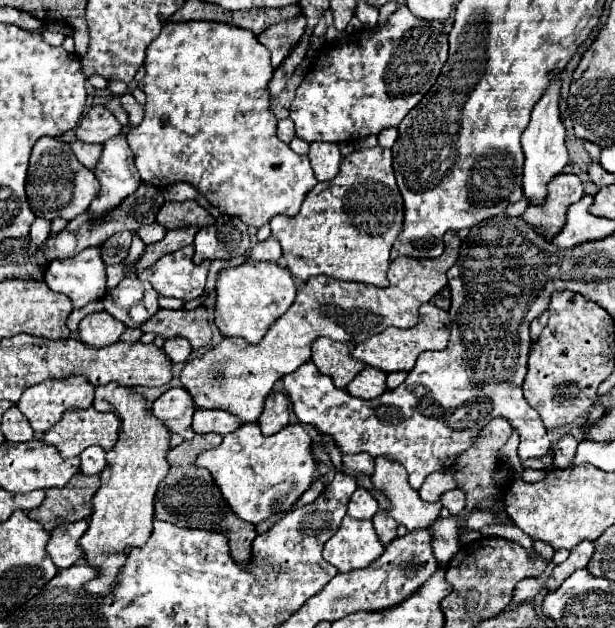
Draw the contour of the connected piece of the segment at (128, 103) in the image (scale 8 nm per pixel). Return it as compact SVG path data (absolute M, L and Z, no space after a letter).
M122 94L120 96L120 104L122 108L128 112L128 126L130 128L136 128L140 122L142 122L142 116L144 116L144 106L140 106L132 94Z

